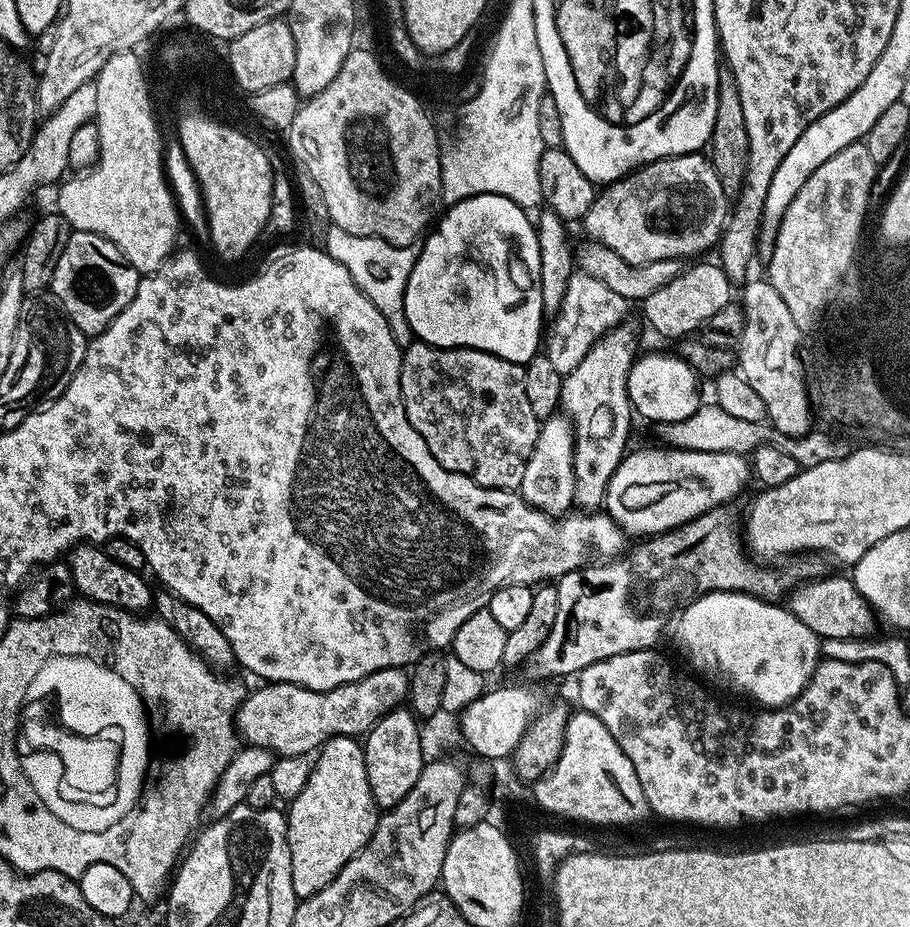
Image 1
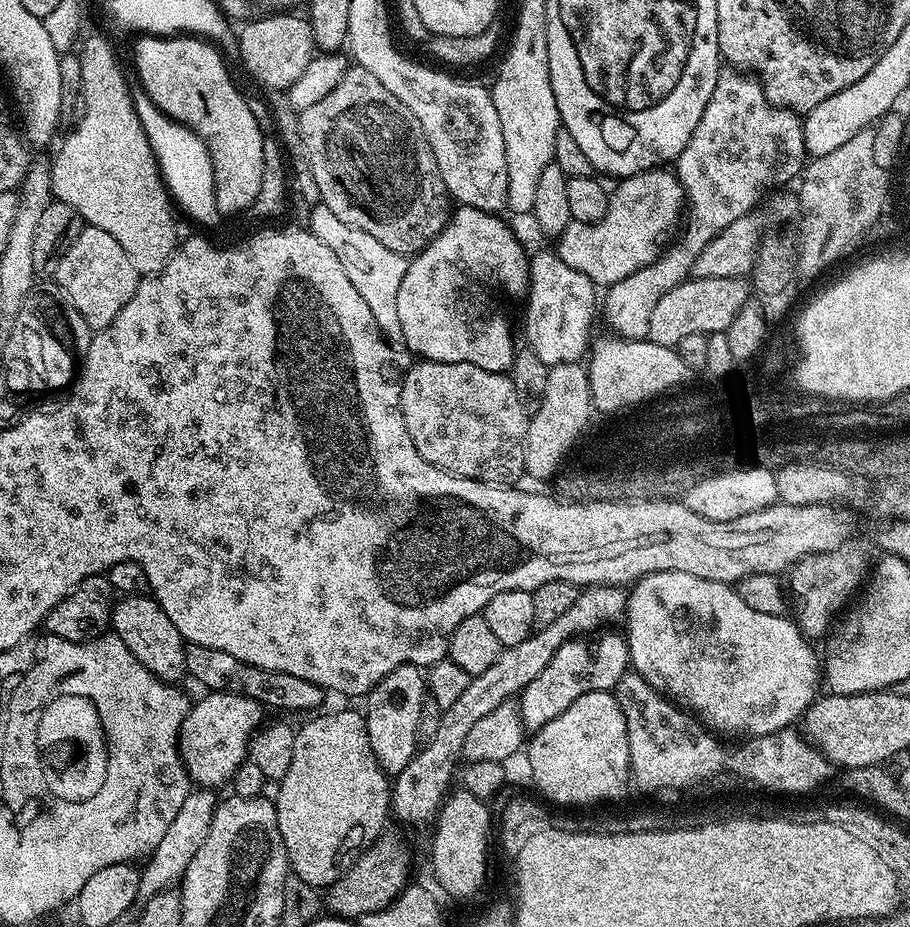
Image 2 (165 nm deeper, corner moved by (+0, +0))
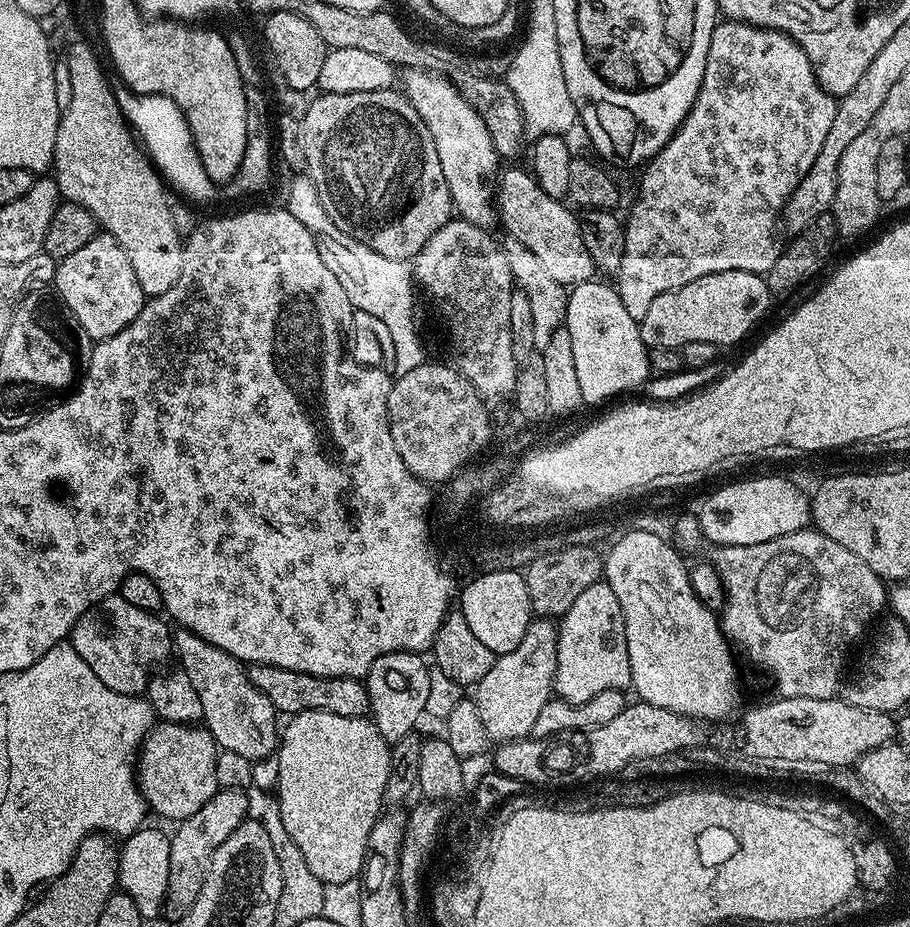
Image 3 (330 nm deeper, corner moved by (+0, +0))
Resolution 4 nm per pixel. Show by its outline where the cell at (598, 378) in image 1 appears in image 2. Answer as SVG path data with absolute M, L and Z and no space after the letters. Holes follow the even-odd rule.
M731 66L725 67L720 73L718 82L714 86L714 94L710 94L710 102L706 102L706 110L702 110L702 118L698 118L698 126L694 126L694 134L690 134L690 142L686 142L686 146L682 150L682 154L676 157L674 161L674 171L680 184L684 187L684 195L686 197L686 219L683 221L682 229L684 233L673 239L671 243L663 249L661 255L656 257L654 262L650 262L646 266L642 266L642 270L634 270L634 274L630 274L626 278L622 278L622 282L614 282L607 285L605 294L602 296L602 320L609 324L611 331L619 337L627 340L642 340L647 337L650 330L650 317L654 306L658 303L658 298L662 298L662 294L666 294L670 290L674 290L674 286L678 286L682 281L689 279L694 266L694 258L698 258L698 254L702 254L702 250L706 250L708 243L717 236L722 230L726 230L726 226L730 226L730 222L734 222L734 218L742 218L747 212L753 211L757 207L756 203L760 200L760 195L767 188L769 190L779 189L781 186L788 186L792 179L795 181L797 177L803 173L806 167L806 153L804 150L804 121L797 113L788 111L787 108L775 108L766 98L764 93L764 85L760 83L755 75L749 74L743 70L737 70Z

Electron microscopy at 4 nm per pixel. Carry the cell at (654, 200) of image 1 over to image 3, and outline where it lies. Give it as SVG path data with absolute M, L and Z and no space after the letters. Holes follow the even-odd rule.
M512 168L499 177L495 209L499 223L504 223L505 230L512 232L511 239L530 250L530 254L542 262L542 270L547 270L554 282L573 286L593 279L592 259L590 254L586 254L586 246L582 246L577 213L564 200L550 198L550 194L538 186L531 171Z

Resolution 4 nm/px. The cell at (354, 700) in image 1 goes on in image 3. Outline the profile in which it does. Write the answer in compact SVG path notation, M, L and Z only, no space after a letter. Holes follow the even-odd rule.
M156 722L140 746L134 765L136 782L144 796L144 803L171 822L179 822L195 814L218 790L214 775L217 754L216 740L207 728L196 724Z

